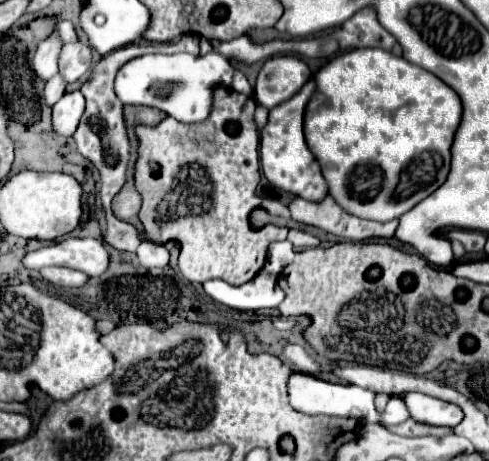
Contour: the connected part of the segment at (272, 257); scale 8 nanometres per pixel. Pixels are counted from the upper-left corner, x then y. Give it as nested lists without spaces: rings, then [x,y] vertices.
[[[288,240],[271,243],[267,263],[265,263],[265,271],[281,273],[283,267],[293,261],[293,255],[295,255],[295,249],[293,249],[293,245]]]

